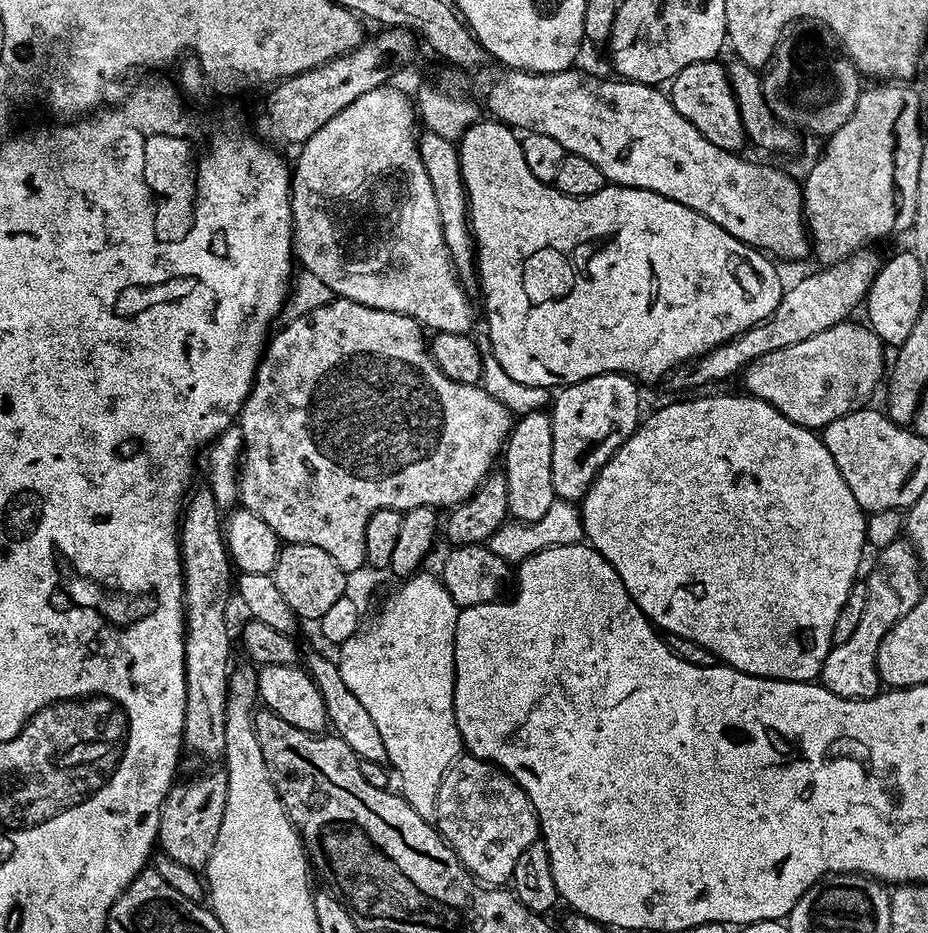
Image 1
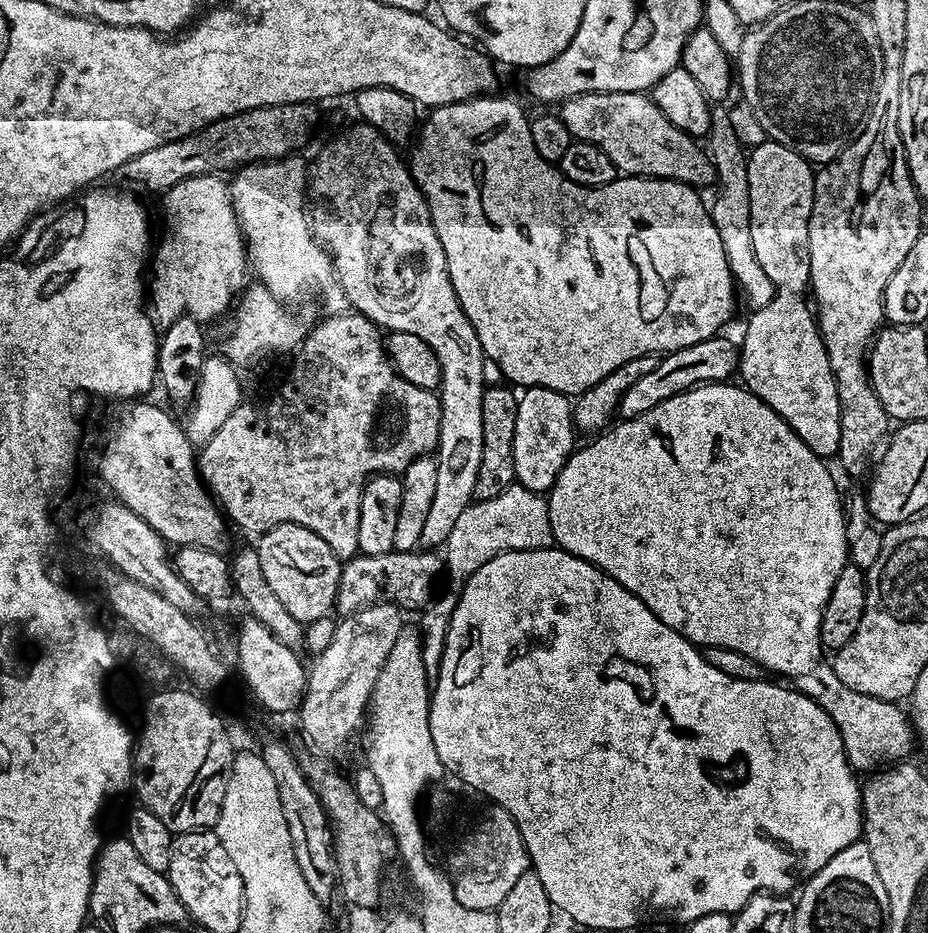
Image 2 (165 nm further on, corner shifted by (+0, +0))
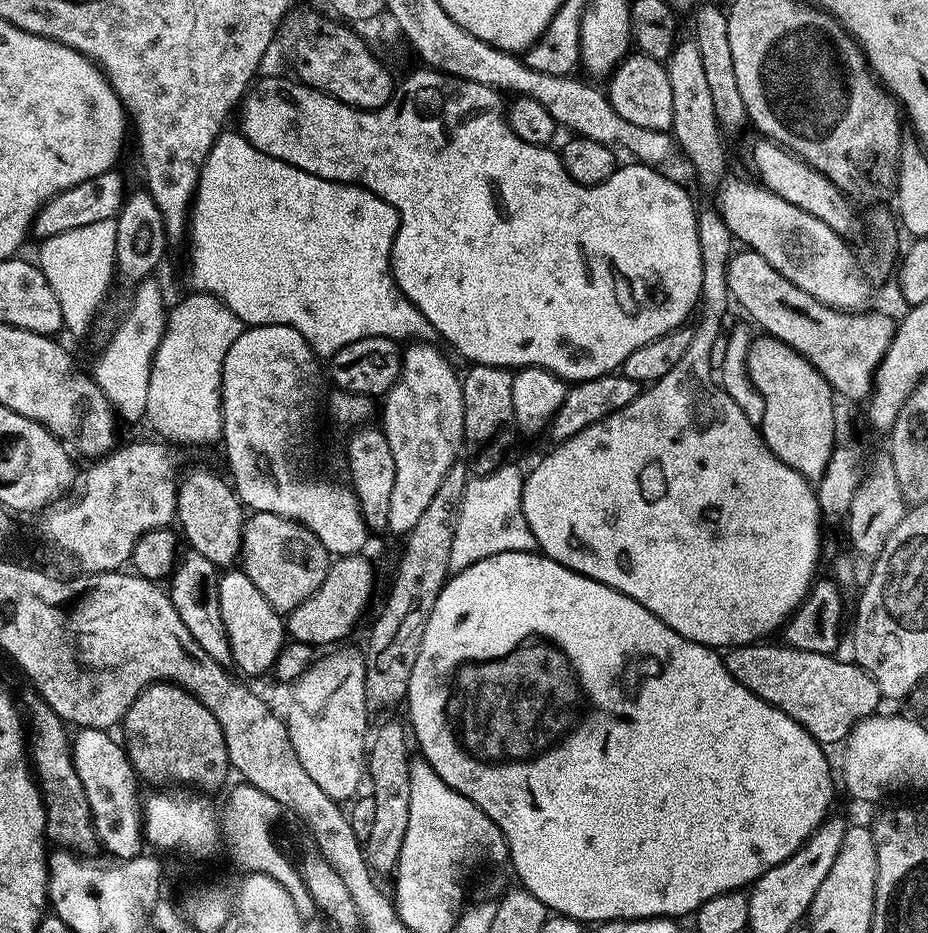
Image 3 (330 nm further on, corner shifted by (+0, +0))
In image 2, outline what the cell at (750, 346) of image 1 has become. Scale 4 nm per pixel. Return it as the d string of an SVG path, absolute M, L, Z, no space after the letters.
M715 336L661 357L653 370L638 378L637 382L630 386L630 390L622 394L618 409L619 419L629 420L641 416L646 410L652 410L666 398L672 398L687 389L695 388L698 384L723 383L731 379L731 374L737 371L739 365L739 353L734 342L732 344L722 337Z

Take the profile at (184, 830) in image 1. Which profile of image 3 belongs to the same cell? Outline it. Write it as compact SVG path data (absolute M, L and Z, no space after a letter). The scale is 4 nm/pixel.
M167 682L145 688L124 715L123 728L124 751L141 781L160 784L156 786L185 784L185 789L209 794L222 787L224 779L230 776L228 751L218 718L185 688Z

